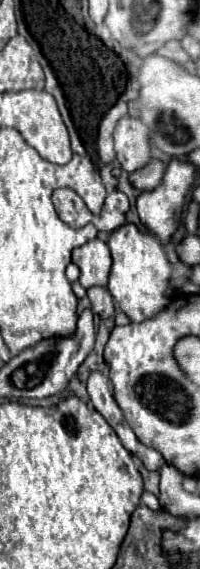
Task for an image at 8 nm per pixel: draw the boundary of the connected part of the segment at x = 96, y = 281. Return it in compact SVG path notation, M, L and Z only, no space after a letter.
M93 239L85 243L83 247L77 247L73 251L73 263L81 269L79 283L89 289L89 287L107 287L107 277L111 269L111 253L107 243L101 239Z

